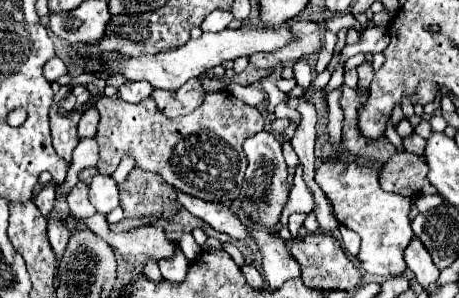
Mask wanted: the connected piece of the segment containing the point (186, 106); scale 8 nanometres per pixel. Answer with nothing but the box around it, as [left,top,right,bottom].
[151,79,205,117]

